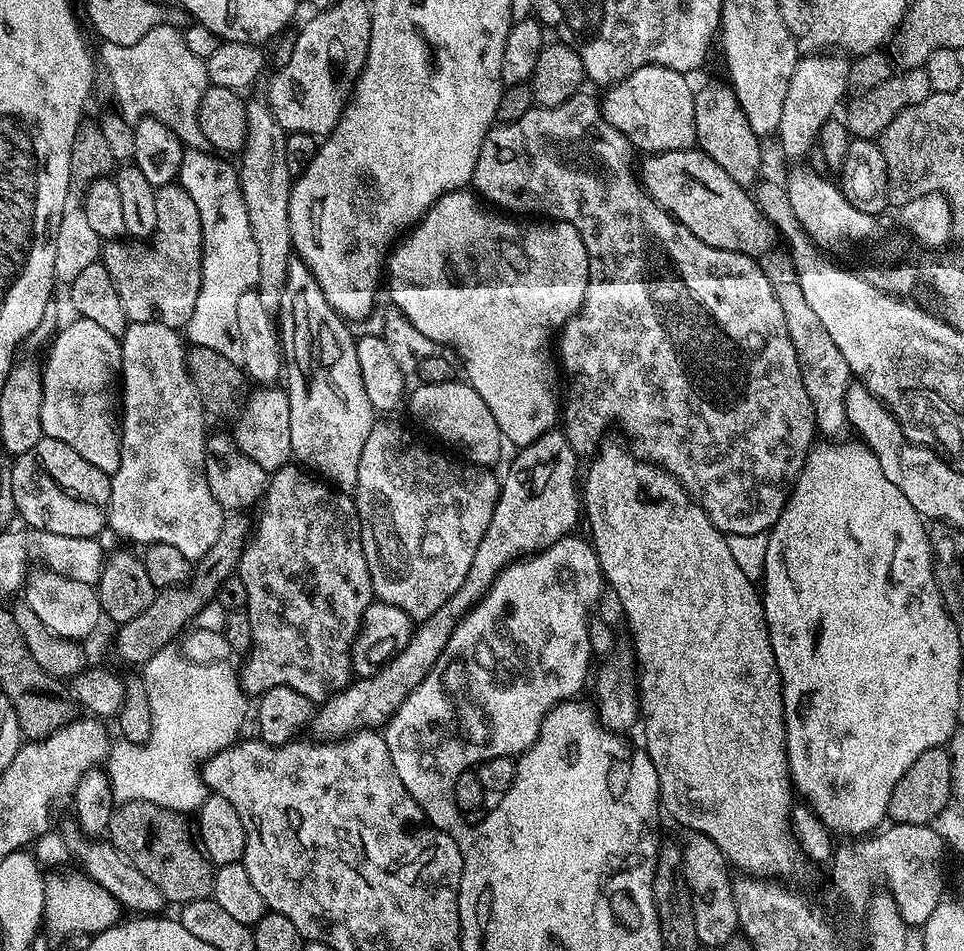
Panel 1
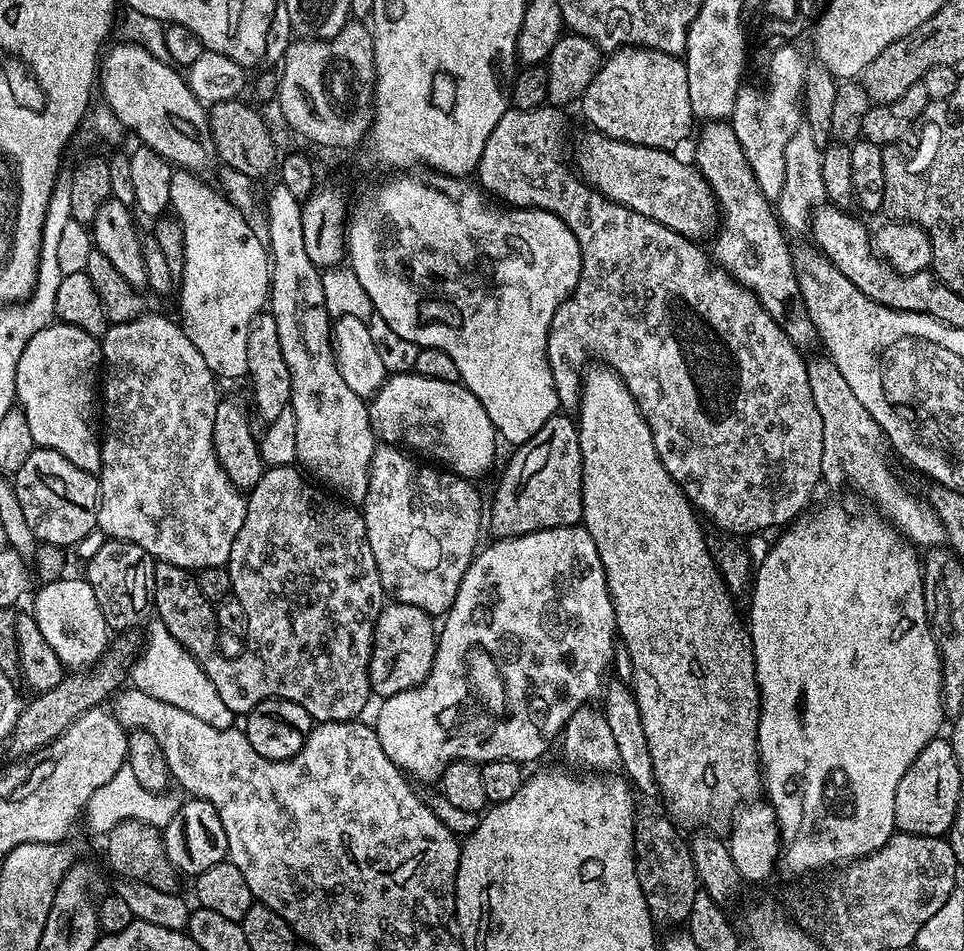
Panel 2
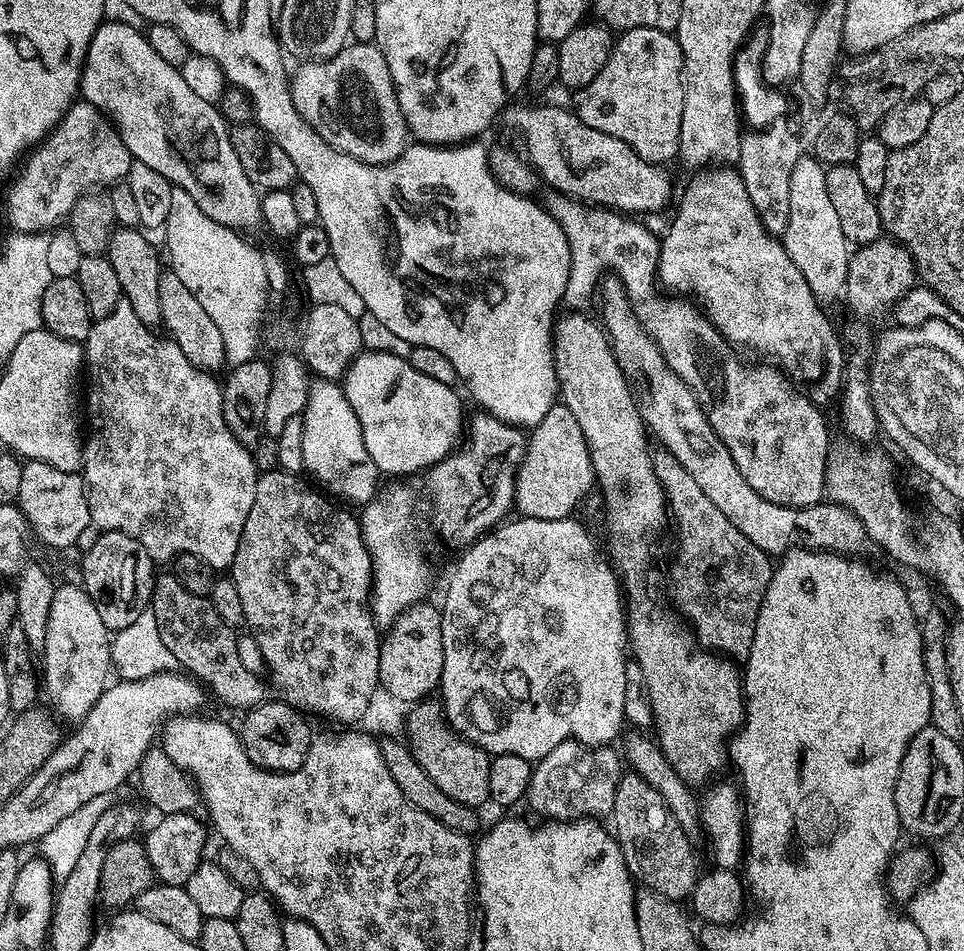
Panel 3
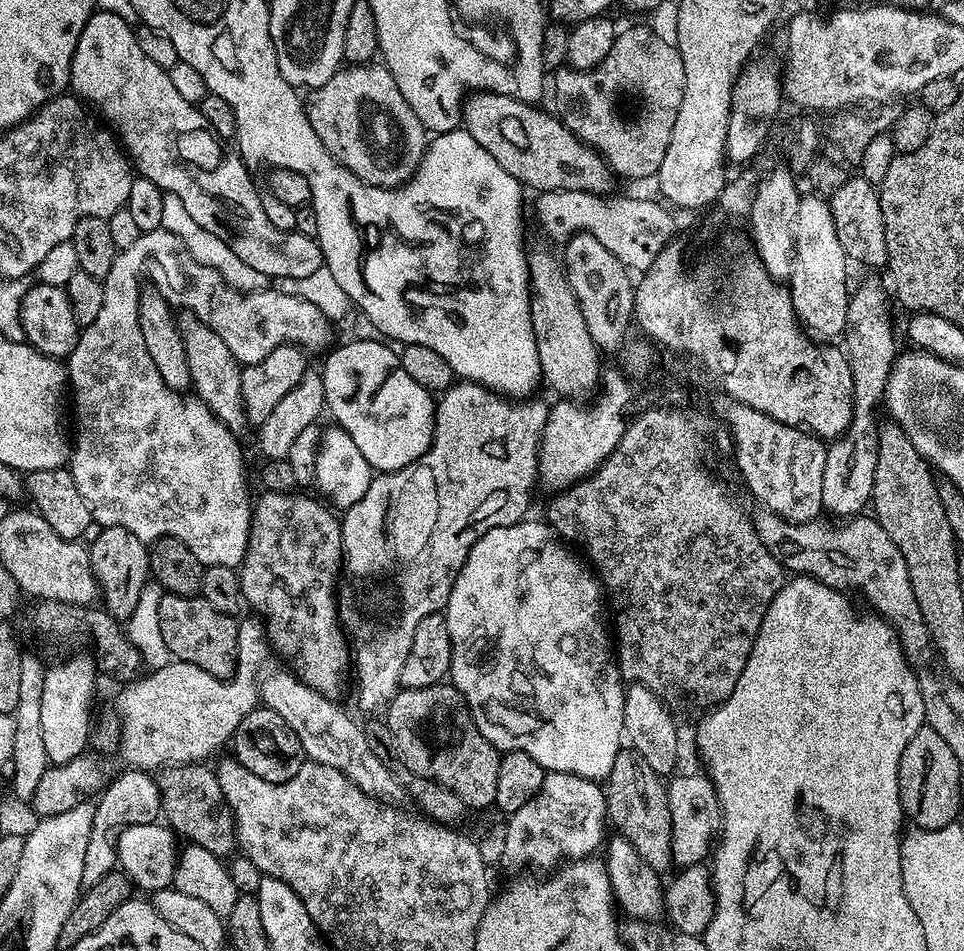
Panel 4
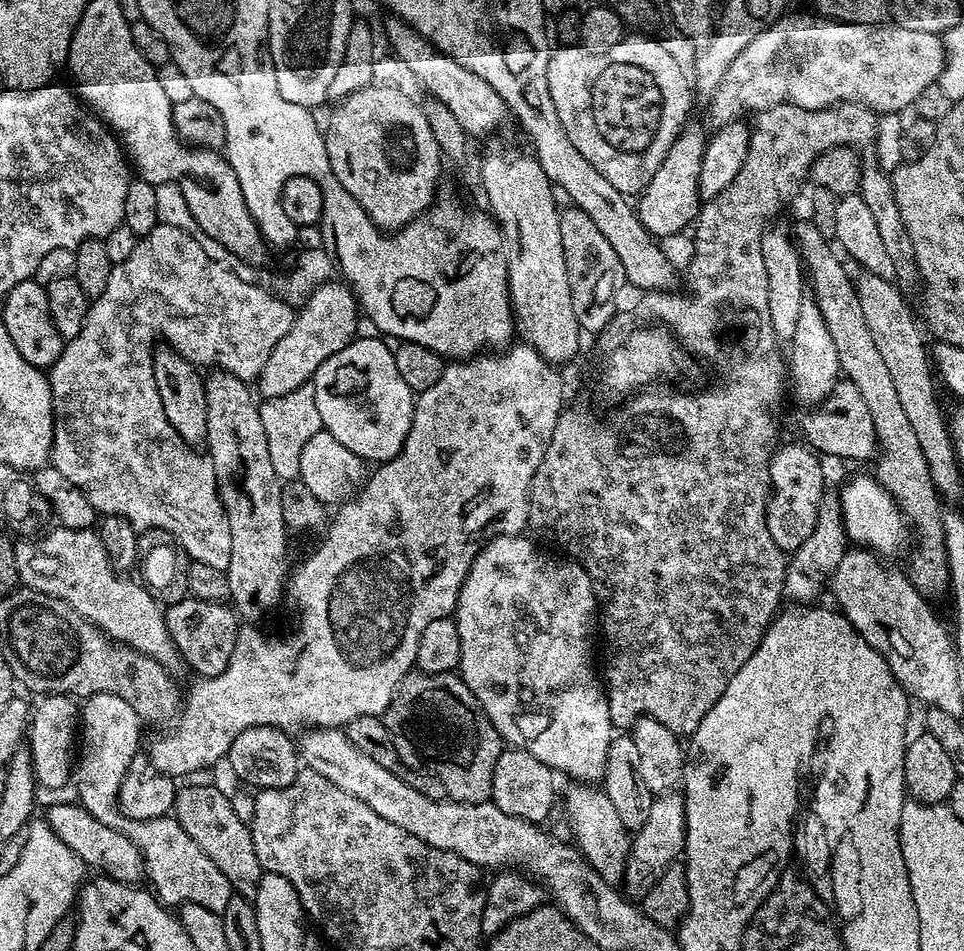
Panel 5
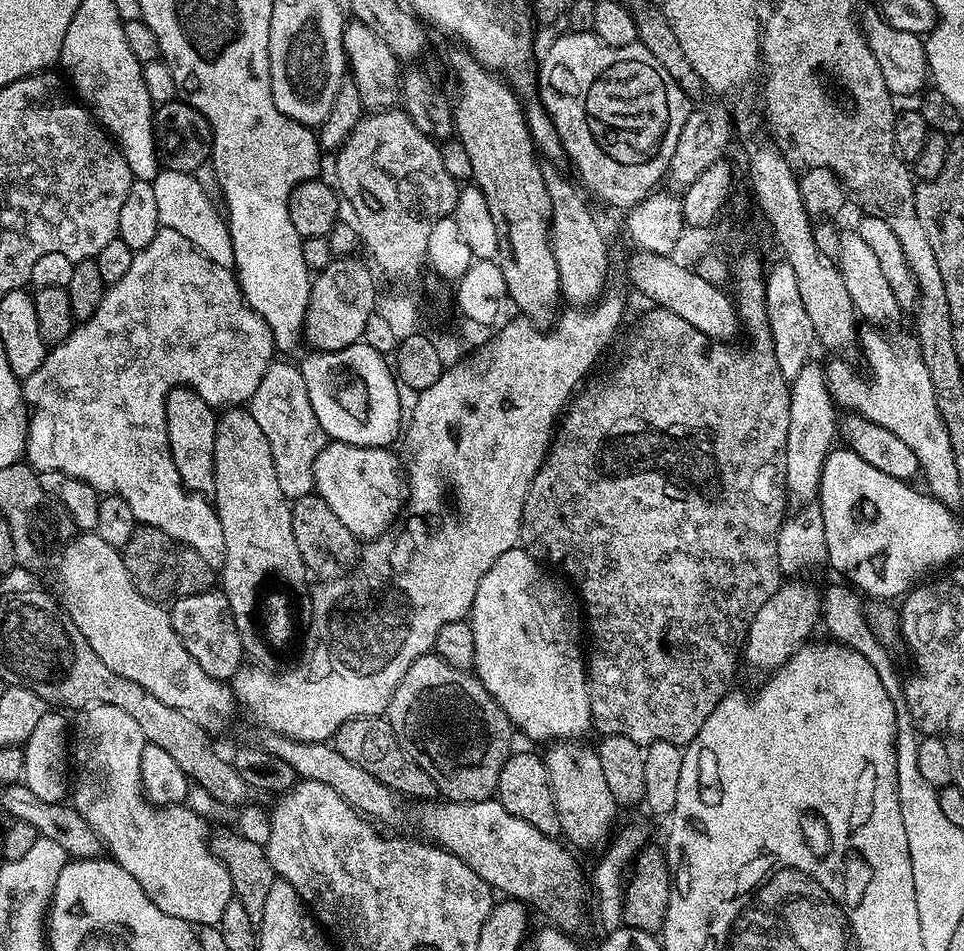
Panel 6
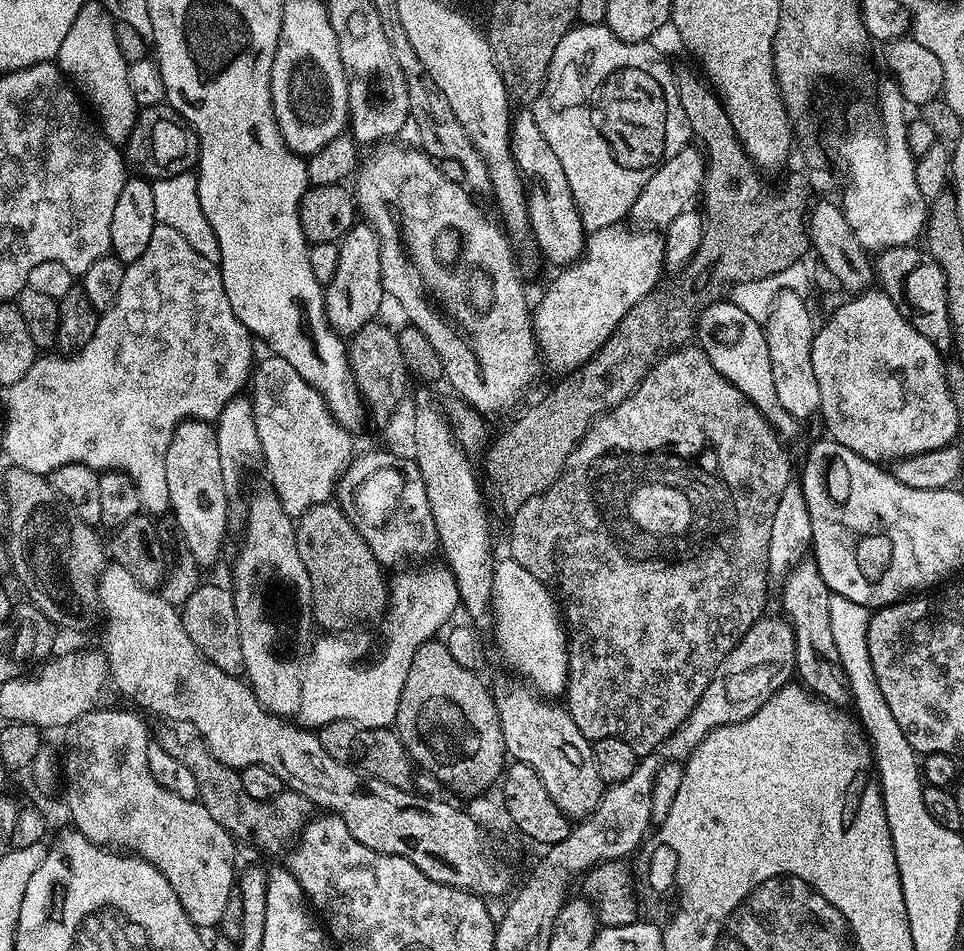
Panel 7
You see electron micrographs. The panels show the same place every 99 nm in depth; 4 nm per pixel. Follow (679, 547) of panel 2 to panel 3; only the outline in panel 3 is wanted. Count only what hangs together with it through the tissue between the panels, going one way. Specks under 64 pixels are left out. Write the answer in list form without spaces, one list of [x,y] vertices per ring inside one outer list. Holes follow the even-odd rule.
[[[572,310],[567,314],[555,321],[552,330],[558,396],[582,430],[596,472],[596,484],[604,491],[604,504],[608,507],[607,551],[623,577],[628,599],[628,643],[642,670],[653,710],[654,736],[666,762],[687,785],[707,785],[711,776],[723,770],[724,760],[726,764],[729,759],[726,745],[744,722],[742,672],[731,659],[697,646],[685,621],[671,611],[656,608],[640,585],[652,560],[652,536],[659,534],[664,520],[666,524],[670,509],[652,468],[648,452],[650,436],[640,414],[640,404],[637,397],[636,400],[632,397],[633,385],[614,358],[608,333],[595,319],[584,316],[588,314],[583,311]]]

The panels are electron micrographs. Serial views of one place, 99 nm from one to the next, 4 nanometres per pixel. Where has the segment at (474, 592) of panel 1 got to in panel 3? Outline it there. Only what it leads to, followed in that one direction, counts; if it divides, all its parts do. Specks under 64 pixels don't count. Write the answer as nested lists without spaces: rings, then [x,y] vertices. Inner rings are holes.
[[[546,416],[538,426],[531,429],[528,436],[528,451],[524,461],[516,471],[516,489],[514,490],[514,508],[521,517],[529,516],[539,520],[566,520],[584,500],[584,495],[596,484],[596,472],[592,469],[592,459],[584,441],[578,422],[571,416]]]

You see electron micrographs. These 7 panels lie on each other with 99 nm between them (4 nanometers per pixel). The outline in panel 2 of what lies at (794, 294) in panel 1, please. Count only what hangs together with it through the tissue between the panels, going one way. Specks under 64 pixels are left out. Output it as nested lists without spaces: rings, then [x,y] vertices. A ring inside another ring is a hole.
[[[819,354],[813,360],[807,361],[808,377],[810,378],[810,394],[814,394],[814,406],[818,406],[818,415],[822,418],[822,470],[820,475],[823,483],[833,484],[840,488],[843,484],[849,484],[852,488],[857,488],[860,492],[865,492],[874,503],[877,504],[879,515],[883,516],[909,544],[920,550],[939,549],[945,543],[946,533],[938,514],[932,509],[931,504],[920,500],[914,493],[908,492],[908,488],[896,477],[896,472],[892,469],[892,464],[888,461],[890,457],[890,445],[884,439],[884,431],[870,418],[866,406],[858,402],[858,397],[854,395],[854,390],[850,390],[850,385],[846,383],[846,378],[842,378],[842,373],[834,362],[829,360],[827,355]]]

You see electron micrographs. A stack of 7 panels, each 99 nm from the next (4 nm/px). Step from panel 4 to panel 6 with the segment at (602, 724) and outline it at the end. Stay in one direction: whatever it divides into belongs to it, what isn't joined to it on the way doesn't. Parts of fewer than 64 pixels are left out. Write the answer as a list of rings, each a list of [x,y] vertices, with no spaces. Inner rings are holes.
[[[517,546],[511,548],[510,550],[506,550],[506,554],[502,554],[498,557],[498,559],[494,562],[492,566],[490,566],[490,570],[486,570],[486,574],[482,574],[482,582],[478,582],[478,594],[474,594],[474,602],[472,603],[472,611],[470,613],[470,623],[472,625],[472,629],[474,630],[474,662],[472,663],[472,668],[474,669],[474,674],[476,677],[480,679],[482,682],[482,686],[486,686],[486,690],[491,696],[494,698],[494,702],[498,702],[498,706],[502,706],[502,710],[506,715],[508,715],[508,721],[512,723],[513,729],[517,733],[525,732],[526,735],[529,736],[532,740],[548,740],[547,742],[555,742],[558,740],[575,740],[577,738],[584,738],[587,732],[590,732],[592,728],[592,715],[590,714],[590,694],[588,693],[588,673],[586,671],[586,660],[582,655],[582,648],[580,652],[580,636],[582,640],[582,620],[576,617],[576,608],[572,605],[572,600],[570,597],[564,593],[564,588],[559,584],[558,581],[555,580],[554,577],[551,576],[548,572],[543,572],[541,565],[537,562],[537,560],[531,556],[529,552],[524,551],[523,547]]]

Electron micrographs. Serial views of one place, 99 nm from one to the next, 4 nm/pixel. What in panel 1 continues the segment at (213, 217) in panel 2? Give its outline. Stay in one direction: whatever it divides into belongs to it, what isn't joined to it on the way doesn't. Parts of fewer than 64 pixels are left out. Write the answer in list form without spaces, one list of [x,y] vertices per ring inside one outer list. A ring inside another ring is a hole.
[[[189,147],[182,158],[178,177],[180,187],[190,194],[197,207],[204,247],[202,286],[198,302],[194,302],[194,314],[190,314],[186,340],[189,345],[205,348],[215,356],[240,362],[242,338],[238,338],[238,298],[253,291],[258,282],[258,246],[250,234],[250,218],[246,215],[237,169],[224,161],[227,159],[208,152]]]

